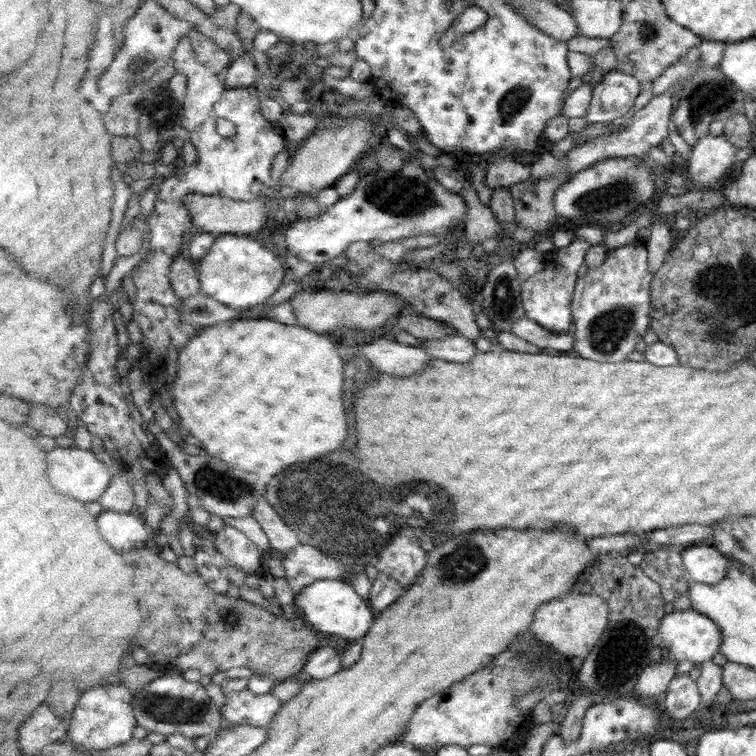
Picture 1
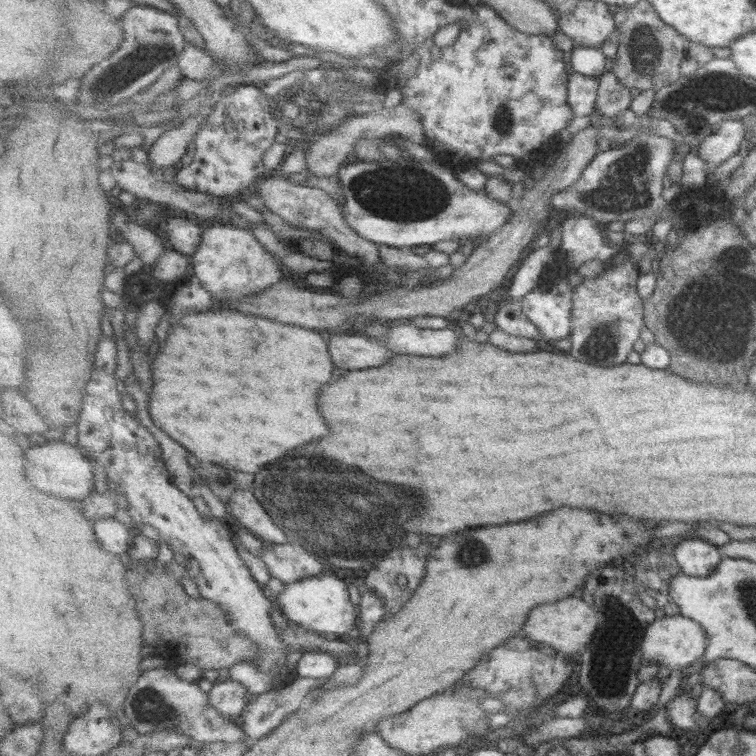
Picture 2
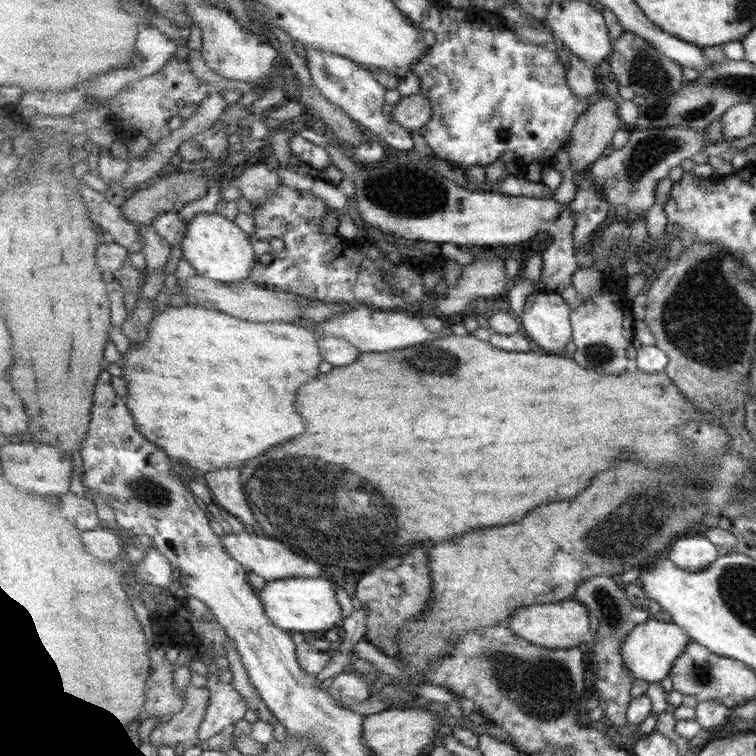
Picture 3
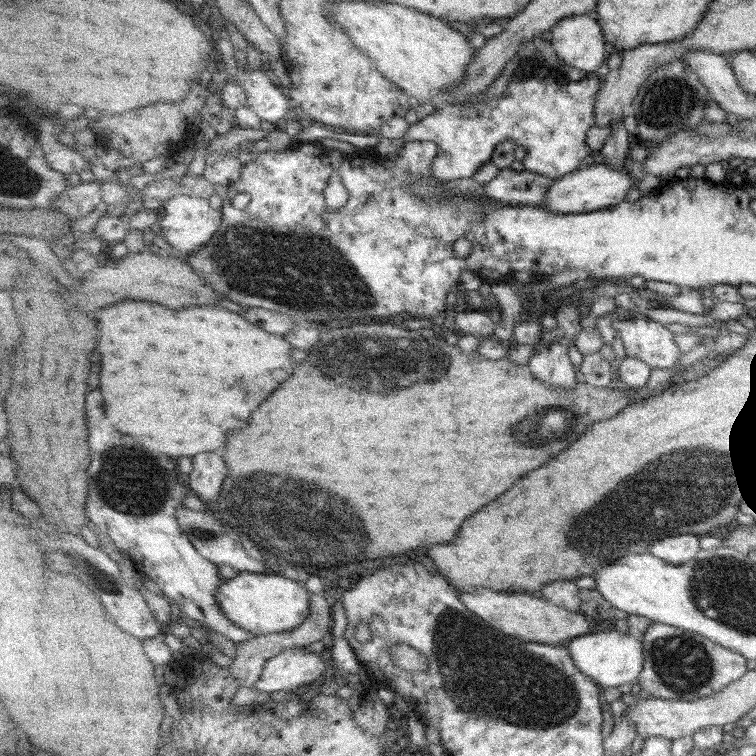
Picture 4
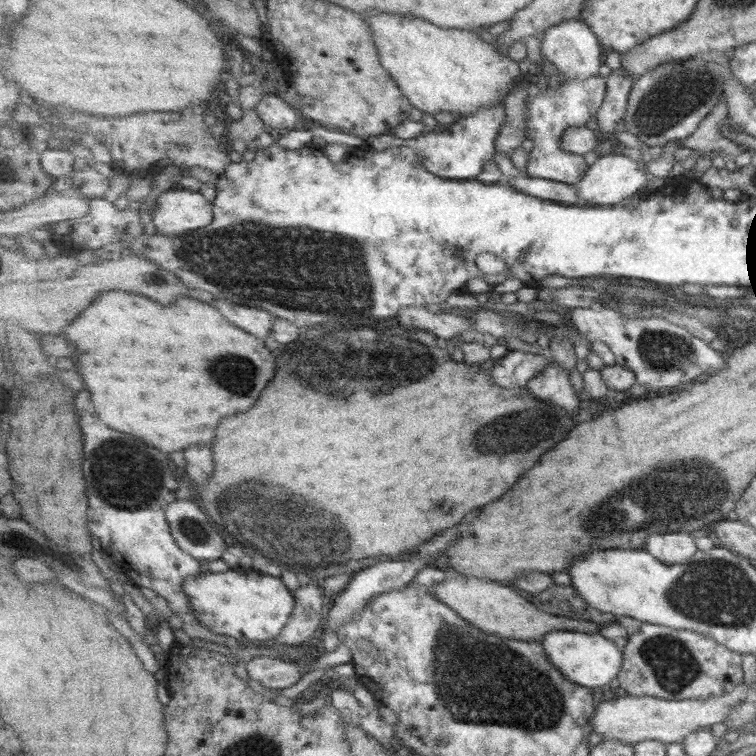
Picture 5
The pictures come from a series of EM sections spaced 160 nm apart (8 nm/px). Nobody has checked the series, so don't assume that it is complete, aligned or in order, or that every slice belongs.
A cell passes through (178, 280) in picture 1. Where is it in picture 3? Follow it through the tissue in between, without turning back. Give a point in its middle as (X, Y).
(157, 251)

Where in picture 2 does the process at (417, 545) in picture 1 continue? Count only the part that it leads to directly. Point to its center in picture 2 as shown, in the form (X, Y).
(408, 562)

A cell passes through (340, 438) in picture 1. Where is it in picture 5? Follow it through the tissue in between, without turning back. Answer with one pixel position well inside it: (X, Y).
(168, 374)

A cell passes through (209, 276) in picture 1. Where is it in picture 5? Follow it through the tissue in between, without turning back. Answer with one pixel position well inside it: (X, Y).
(178, 212)

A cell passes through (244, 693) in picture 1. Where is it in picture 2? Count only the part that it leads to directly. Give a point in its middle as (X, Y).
(266, 712)

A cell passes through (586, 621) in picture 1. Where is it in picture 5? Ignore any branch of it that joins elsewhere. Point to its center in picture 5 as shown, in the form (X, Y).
(501, 610)

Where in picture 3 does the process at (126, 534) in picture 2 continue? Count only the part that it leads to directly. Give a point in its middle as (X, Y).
(104, 544)

